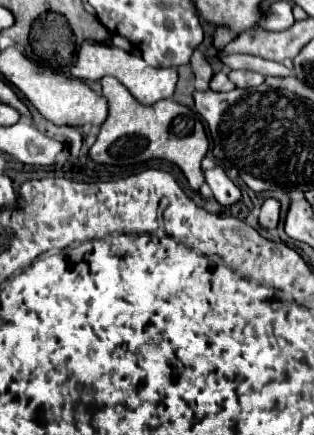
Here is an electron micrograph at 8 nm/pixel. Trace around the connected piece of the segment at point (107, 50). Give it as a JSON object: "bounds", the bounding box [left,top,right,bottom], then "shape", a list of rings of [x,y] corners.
{"bounds":[70,42,178,104],"shape":[[[84,42],[82,44],[82,48],[78,52],[78,60],[72,66],[70,74],[74,78],[80,78],[80,80],[102,80],[104,76],[114,76],[142,104],[154,104],[154,102],[158,102],[162,98],[172,98],[176,82],[178,82],[176,68],[152,68],[140,56],[134,56],[134,54],[124,52],[124,50],[116,48],[116,46],[100,44],[100,42]]]}

